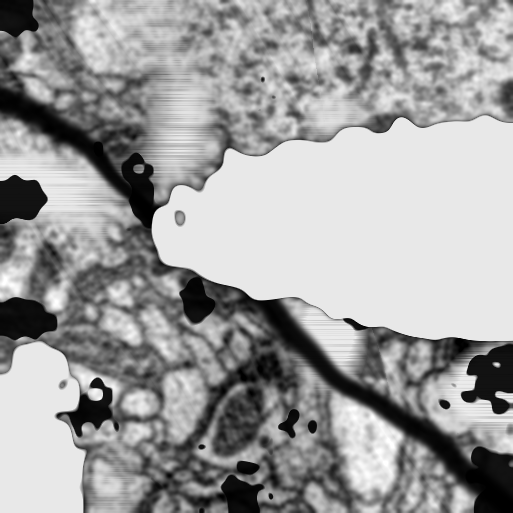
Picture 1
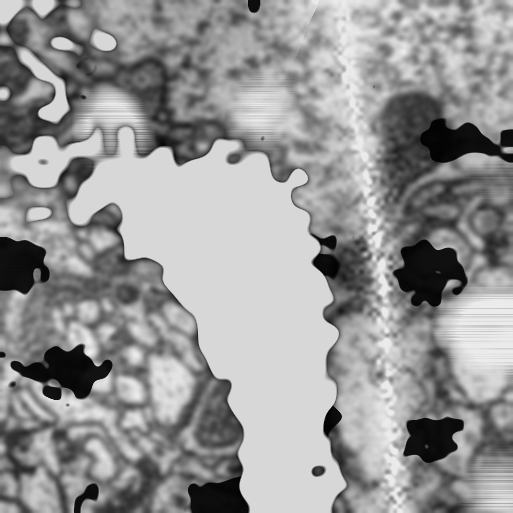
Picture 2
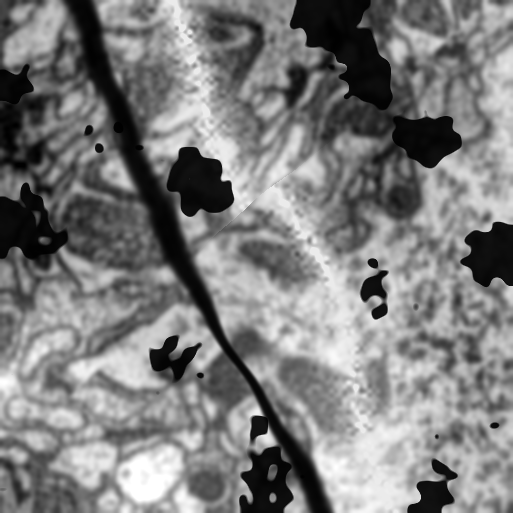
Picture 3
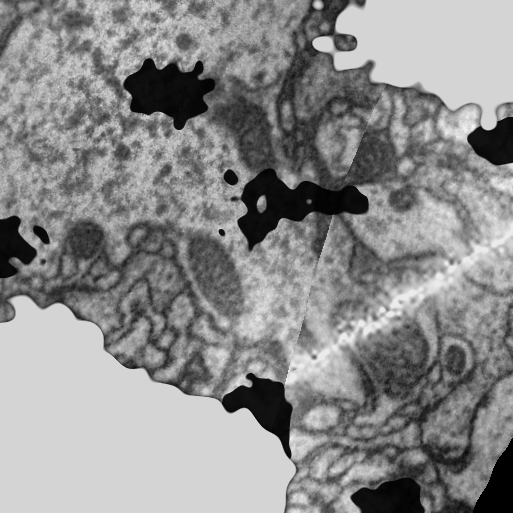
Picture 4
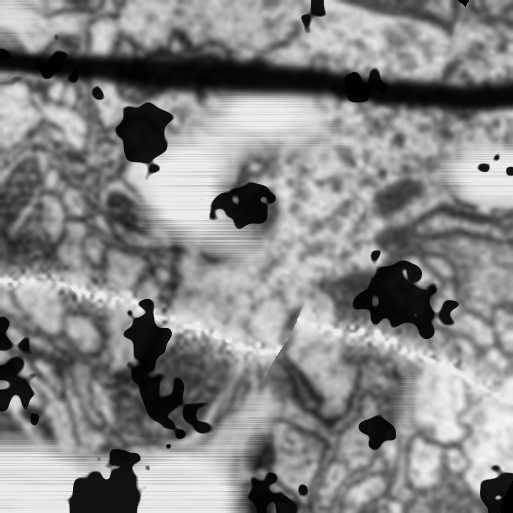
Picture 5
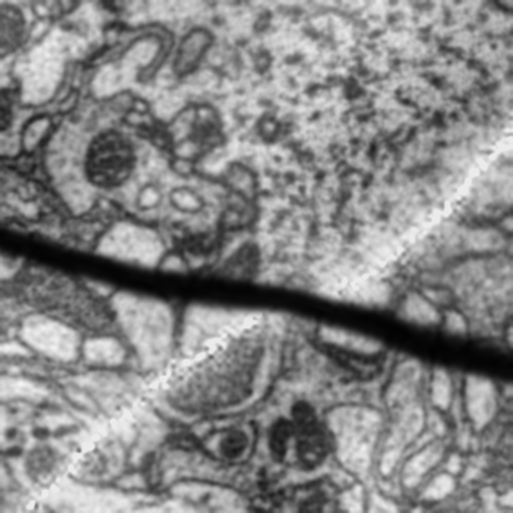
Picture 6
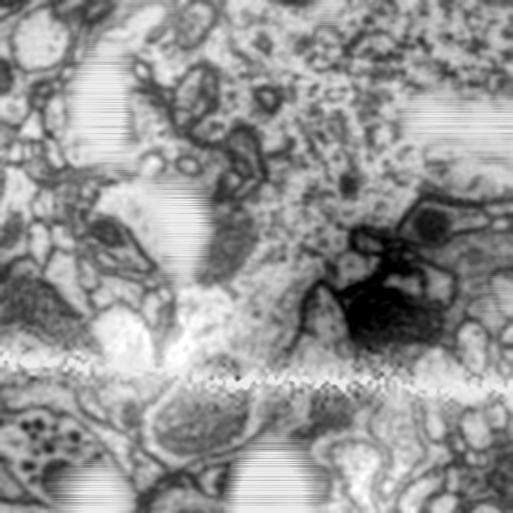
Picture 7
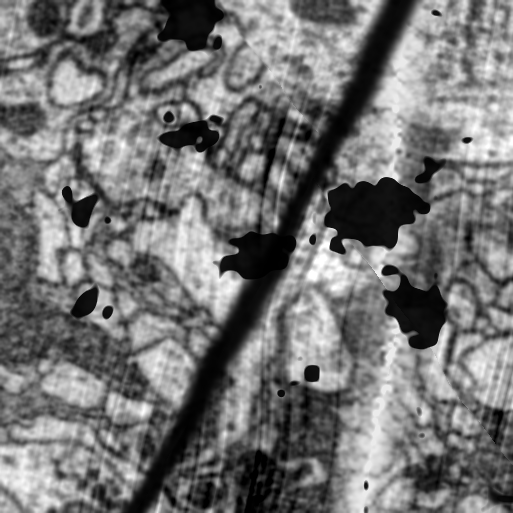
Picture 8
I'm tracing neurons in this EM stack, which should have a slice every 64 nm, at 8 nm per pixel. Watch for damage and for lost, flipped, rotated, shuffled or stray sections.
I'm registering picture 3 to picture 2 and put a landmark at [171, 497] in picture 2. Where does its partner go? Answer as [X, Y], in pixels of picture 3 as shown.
[9, 191]

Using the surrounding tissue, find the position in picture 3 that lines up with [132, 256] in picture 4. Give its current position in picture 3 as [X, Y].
[352, 213]

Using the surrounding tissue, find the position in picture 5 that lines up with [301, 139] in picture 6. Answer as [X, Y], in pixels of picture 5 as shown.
[333, 109]

